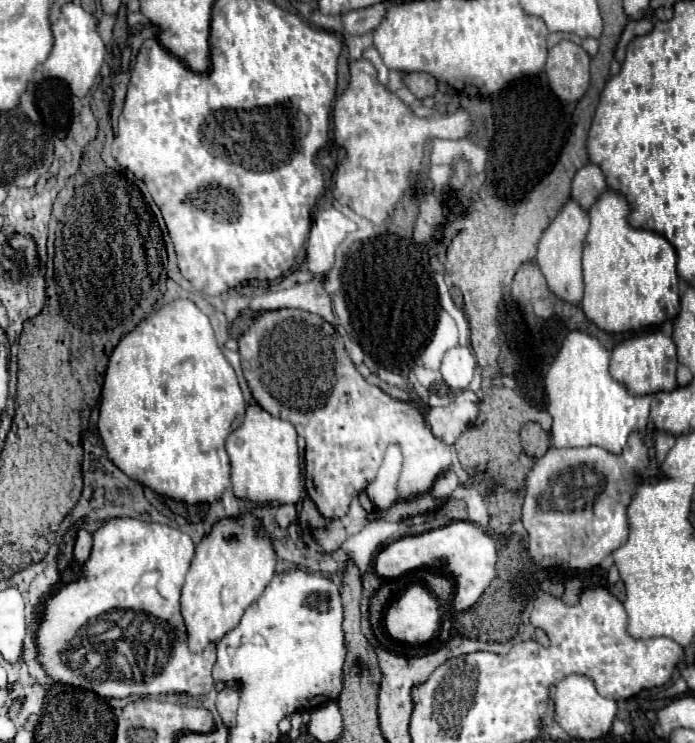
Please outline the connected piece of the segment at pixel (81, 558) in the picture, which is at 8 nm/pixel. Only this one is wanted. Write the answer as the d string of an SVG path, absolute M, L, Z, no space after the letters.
M79 530L77 540L75 540L75 560L77 560L79 564L85 564L85 560L89 558L91 542L93 542L93 536L91 536L87 530Z

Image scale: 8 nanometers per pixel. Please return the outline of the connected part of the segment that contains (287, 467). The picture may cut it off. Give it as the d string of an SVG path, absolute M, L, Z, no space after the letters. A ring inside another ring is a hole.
M257 404L247 408L243 426L233 430L225 442L225 450L231 462L231 484L237 498L251 500L259 506L269 504L297 504L301 494L301 470L297 432L285 422L273 418Z

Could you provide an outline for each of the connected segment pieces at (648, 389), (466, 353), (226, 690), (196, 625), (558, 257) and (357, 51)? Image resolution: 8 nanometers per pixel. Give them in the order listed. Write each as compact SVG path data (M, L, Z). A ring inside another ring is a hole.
M639 332L621 344L617 344L611 352L611 366L609 372L613 380L625 384L633 396L643 394L657 394L657 392L669 392L669 388L675 388L675 370L677 370L677 350L669 336L661 332Z
M469 346L451 348L441 362L441 376L451 390L465 390L475 374L477 360Z
M225 684L217 696L217 710L219 710L219 716L223 718L223 722L227 726L233 724L235 720L235 712L237 712L237 706L239 706L239 690L235 686L229 686Z
M243 514L237 520L227 518L213 526L211 534L207 534L195 550L195 558L191 562L181 592L181 614L187 626L187 644L191 652L203 652L209 644L219 642L229 630L239 624L247 606L251 606L271 582L275 574L275 564L277 556L273 552L273 542L265 536L257 536L257 520L251 514Z
M569 200L563 210L557 214L557 218L549 224L549 228L543 232L539 250L537 250L537 266L547 278L549 290L569 302L569 304L579 304L583 298L583 274L581 274L581 252L583 252L583 242L589 230L589 218L581 210L581 206L575 200Z
M345 34L345 44L349 48L349 58L359 60L361 54L373 46L373 36L371 34L361 34L361 36L349 36Z

